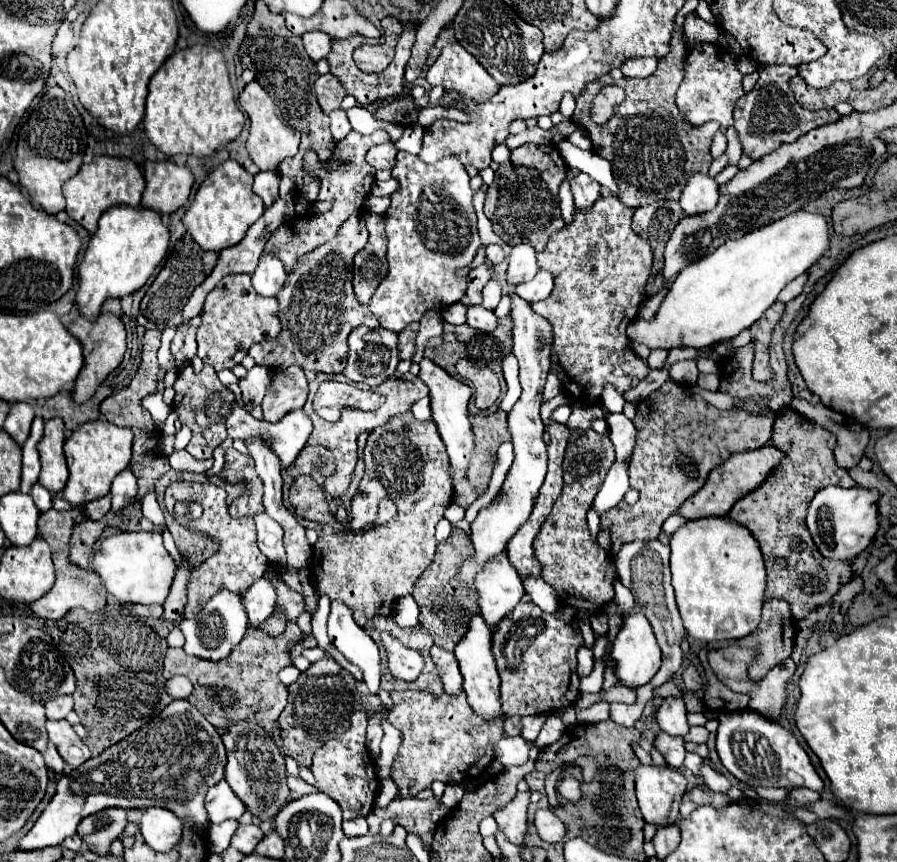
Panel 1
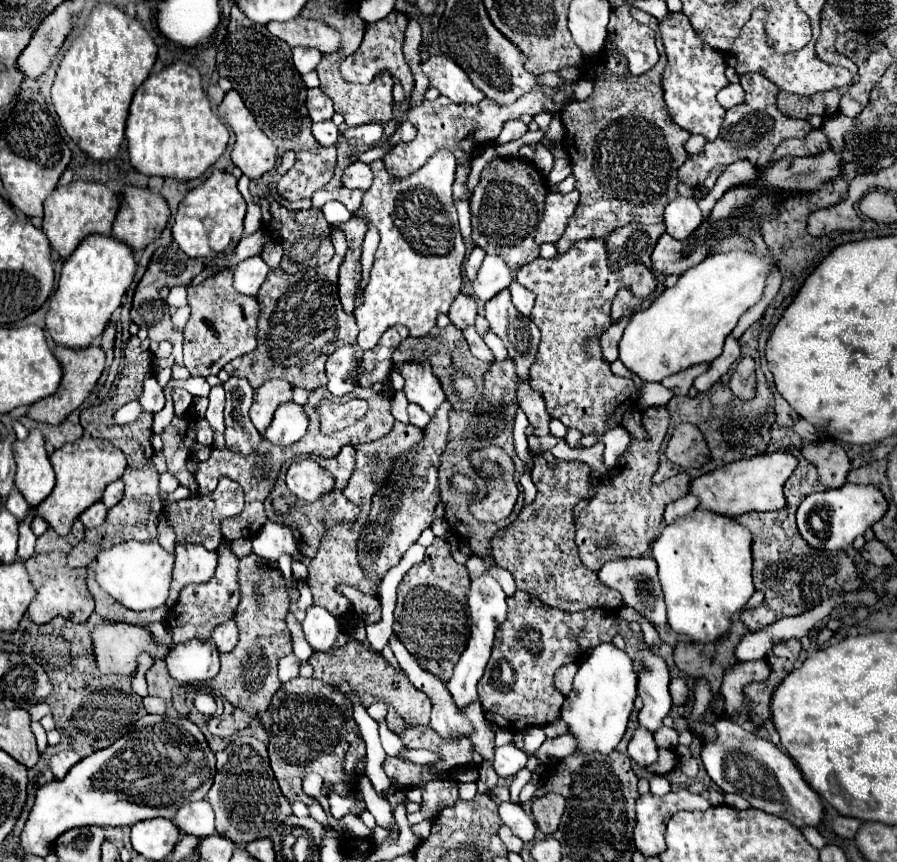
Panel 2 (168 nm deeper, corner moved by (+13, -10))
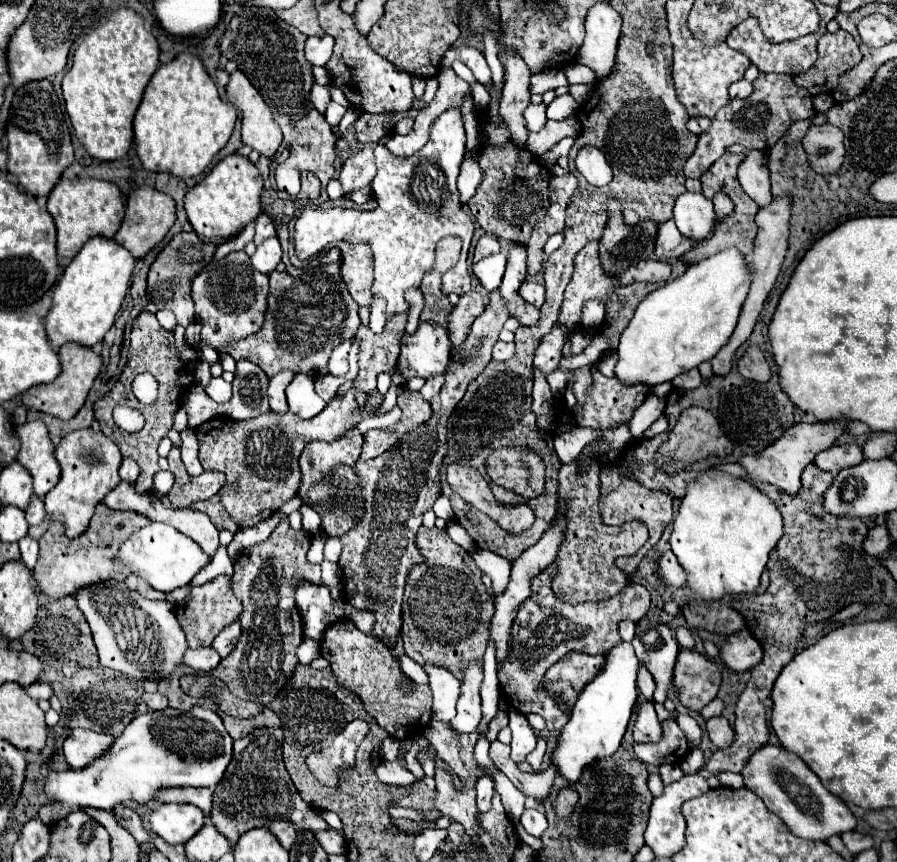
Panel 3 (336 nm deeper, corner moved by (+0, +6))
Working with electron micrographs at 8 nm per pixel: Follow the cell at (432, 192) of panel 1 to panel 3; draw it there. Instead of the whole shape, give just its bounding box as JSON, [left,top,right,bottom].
[295,108,475,318]

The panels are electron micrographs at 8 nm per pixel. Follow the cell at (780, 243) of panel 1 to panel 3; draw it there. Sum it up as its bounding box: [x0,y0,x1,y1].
[615,248,753,386]

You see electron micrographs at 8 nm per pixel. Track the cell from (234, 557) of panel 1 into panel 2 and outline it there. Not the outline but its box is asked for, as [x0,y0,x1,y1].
[168,542,240,644]

